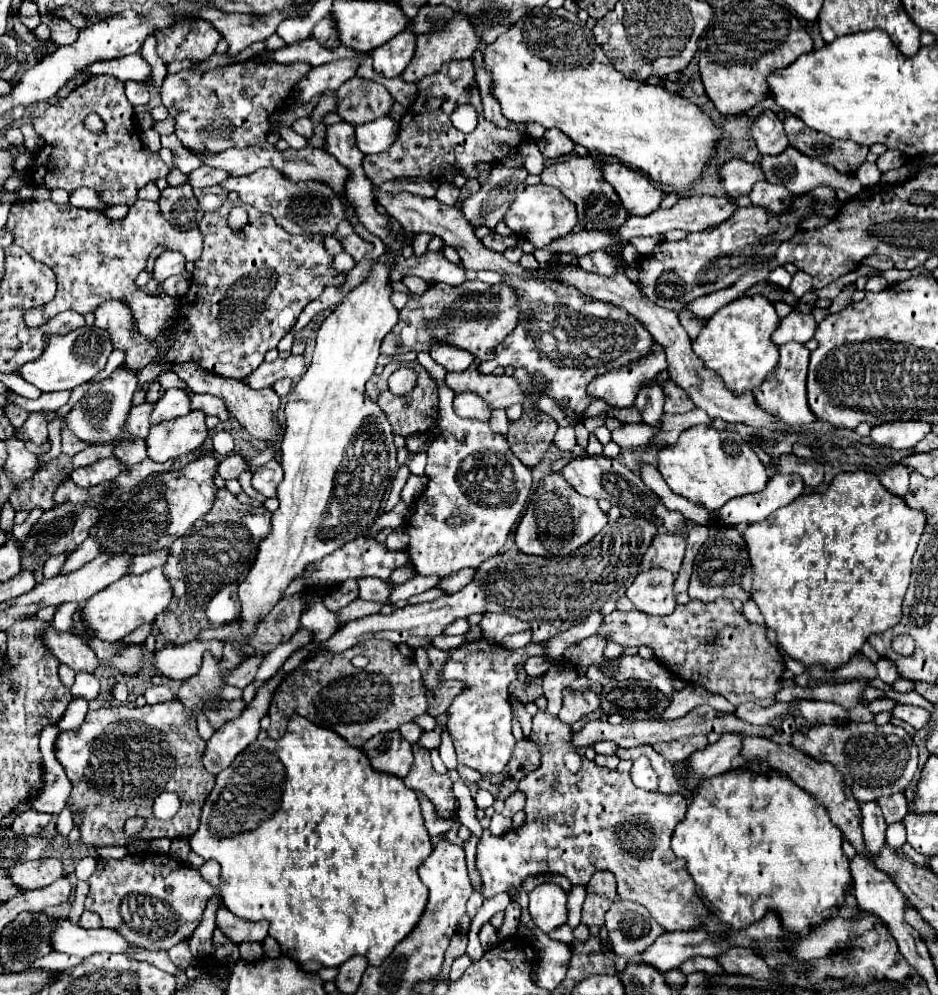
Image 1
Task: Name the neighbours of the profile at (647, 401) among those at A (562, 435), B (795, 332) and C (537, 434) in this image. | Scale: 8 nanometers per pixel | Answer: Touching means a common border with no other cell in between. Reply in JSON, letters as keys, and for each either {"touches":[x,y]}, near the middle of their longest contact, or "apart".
{"A":"apart","B":"apart","C":"apart"}

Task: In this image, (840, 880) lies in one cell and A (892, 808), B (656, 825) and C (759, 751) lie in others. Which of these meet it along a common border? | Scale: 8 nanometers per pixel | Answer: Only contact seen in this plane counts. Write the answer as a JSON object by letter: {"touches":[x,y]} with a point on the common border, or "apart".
{"A":"apart","B":{"touches":[684,862]},"C":{"touches":[813,798]}}

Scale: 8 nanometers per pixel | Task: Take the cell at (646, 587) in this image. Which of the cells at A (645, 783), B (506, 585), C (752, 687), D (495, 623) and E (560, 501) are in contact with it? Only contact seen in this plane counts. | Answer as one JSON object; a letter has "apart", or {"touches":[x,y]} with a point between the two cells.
{"A":"apart","B":{"touches":[631,583]},"C":{"touches":[655,614]},"D":"apart","E":"apart"}

